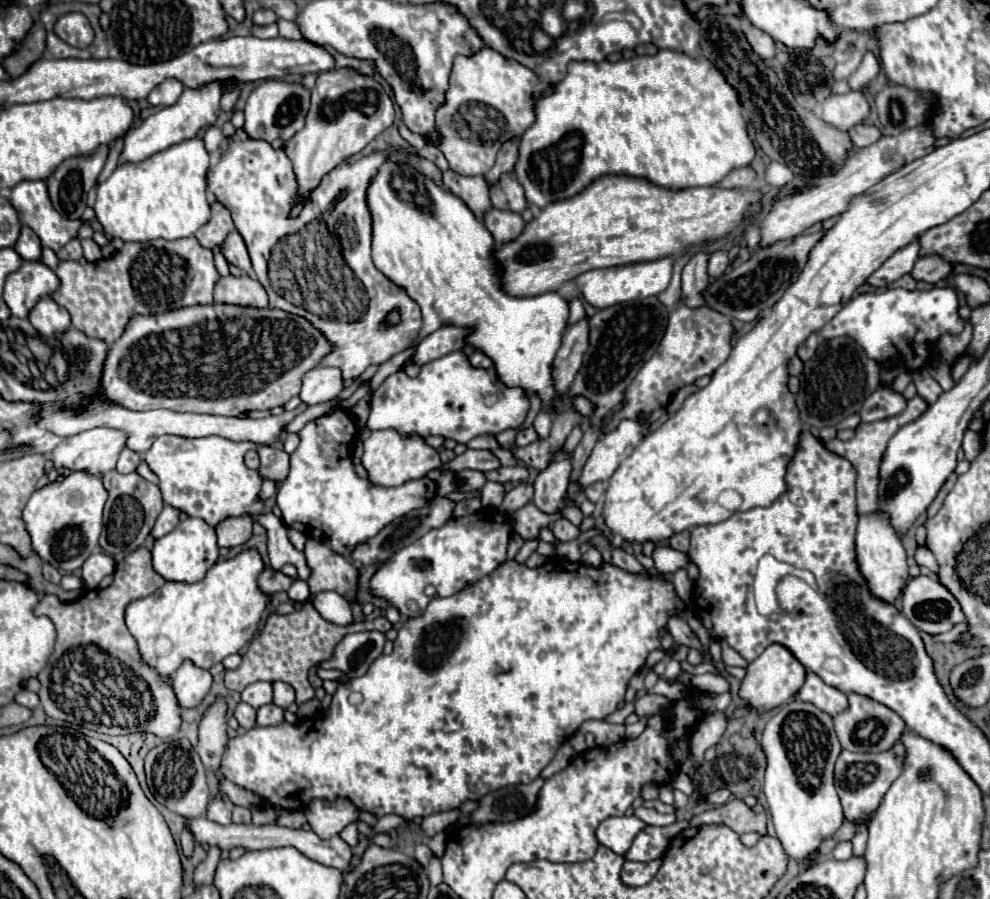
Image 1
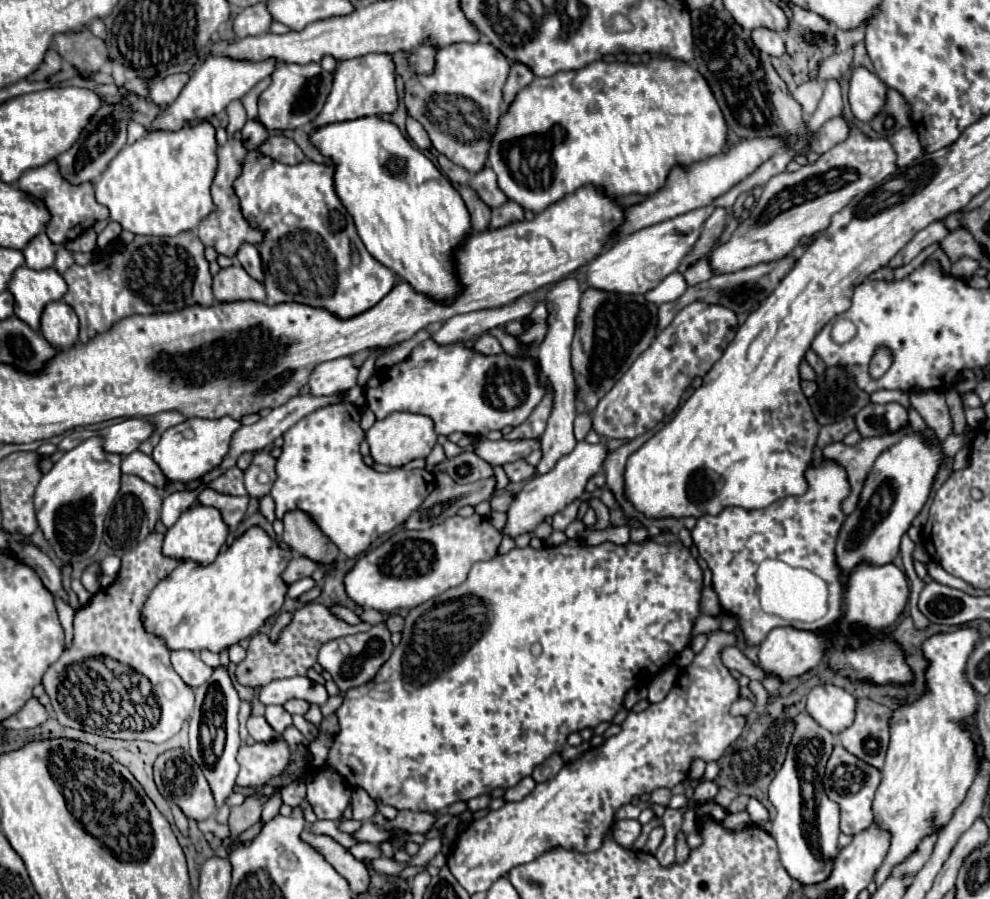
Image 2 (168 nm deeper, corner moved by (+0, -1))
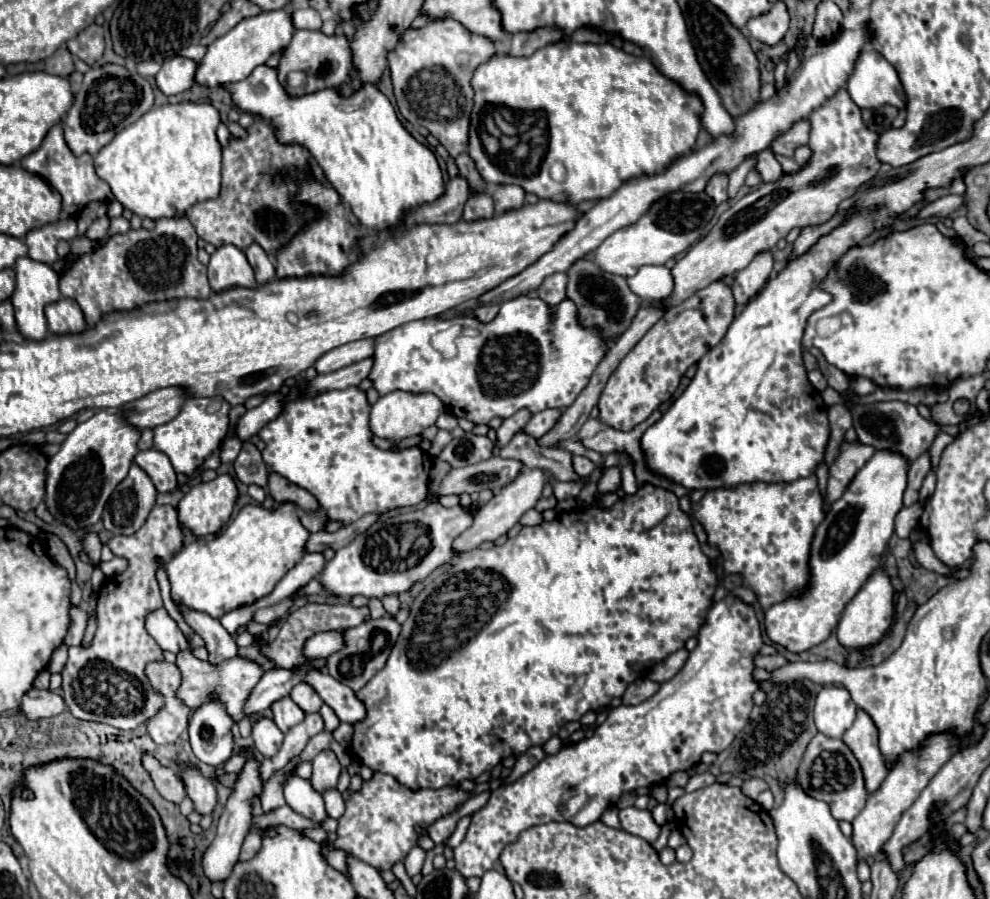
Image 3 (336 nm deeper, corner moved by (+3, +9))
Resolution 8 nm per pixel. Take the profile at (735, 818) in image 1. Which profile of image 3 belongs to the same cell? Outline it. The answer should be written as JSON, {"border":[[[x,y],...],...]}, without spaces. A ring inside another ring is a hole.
{"border":[[[759,778],[745,780],[743,786],[741,786],[741,792],[743,792],[747,798],[751,798],[751,800],[755,800],[763,790],[767,790],[767,784],[765,784],[765,780],[759,780]]]}

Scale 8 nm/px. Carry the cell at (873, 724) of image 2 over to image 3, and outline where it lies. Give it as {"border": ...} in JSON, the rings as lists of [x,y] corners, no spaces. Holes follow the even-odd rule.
{"border":[[[857,710],[853,726],[843,734],[843,742],[853,750],[855,758],[859,760],[865,774],[865,786],[869,792],[875,792],[887,776],[887,768],[881,760],[877,740],[879,732],[875,722],[865,710]]]}

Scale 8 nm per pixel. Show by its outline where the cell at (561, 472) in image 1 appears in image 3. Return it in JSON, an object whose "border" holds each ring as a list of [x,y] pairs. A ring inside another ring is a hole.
{"border":[[[559,272],[555,276],[549,276],[537,290],[539,298],[547,302],[551,308],[555,308],[559,302],[565,300],[565,290],[567,290],[567,274]]]}

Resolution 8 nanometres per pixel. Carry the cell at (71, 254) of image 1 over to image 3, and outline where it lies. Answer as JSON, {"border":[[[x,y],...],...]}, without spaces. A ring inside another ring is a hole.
{"border":[[[105,216],[105,218],[97,218],[97,220],[87,228],[85,236],[91,238],[91,240],[101,240],[101,238],[107,234],[107,228],[109,228],[109,218],[107,218],[107,216]]]}

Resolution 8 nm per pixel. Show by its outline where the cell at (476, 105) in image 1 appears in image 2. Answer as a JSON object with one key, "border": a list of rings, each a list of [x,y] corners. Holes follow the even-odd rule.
{"border":[[[456,42],[438,48],[432,74],[412,74],[404,82],[406,110],[424,126],[440,154],[476,174],[486,164],[490,138],[500,118],[502,86],[508,72],[508,59],[490,42]]]}

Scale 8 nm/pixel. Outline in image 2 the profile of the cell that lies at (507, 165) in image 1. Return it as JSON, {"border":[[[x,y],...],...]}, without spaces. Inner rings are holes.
{"border":[[[512,62],[508,80],[506,80],[506,84],[504,84],[506,106],[514,100],[516,92],[520,92],[522,88],[526,88],[532,80],[534,80],[534,74],[532,74],[532,70],[530,70],[526,64],[522,64],[522,62]]]}

